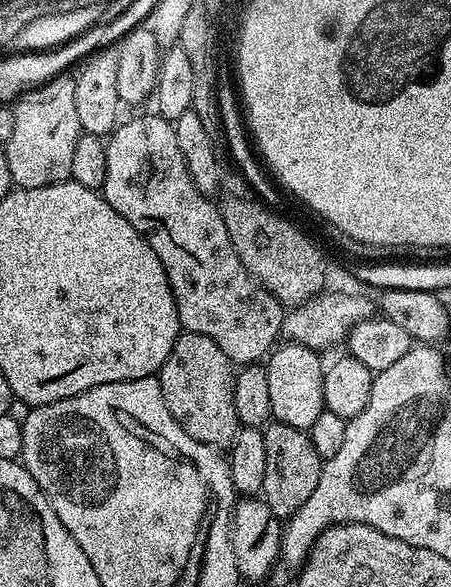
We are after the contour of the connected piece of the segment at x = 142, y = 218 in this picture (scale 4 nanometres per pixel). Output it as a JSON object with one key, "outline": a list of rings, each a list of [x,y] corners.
{"outline":[[[156,113],[137,115],[126,123],[124,120],[108,136],[105,148],[107,181],[103,188],[104,197],[111,209],[124,217],[149,242],[151,249],[155,249],[155,257],[159,257],[173,290],[182,328],[203,337],[211,337],[211,341],[215,341],[215,345],[227,353],[234,365],[260,364],[282,338],[281,326],[287,314],[286,308],[249,275],[228,236],[218,204],[195,189],[187,173],[183,153],[179,153],[179,141],[175,141],[173,123]]]}

